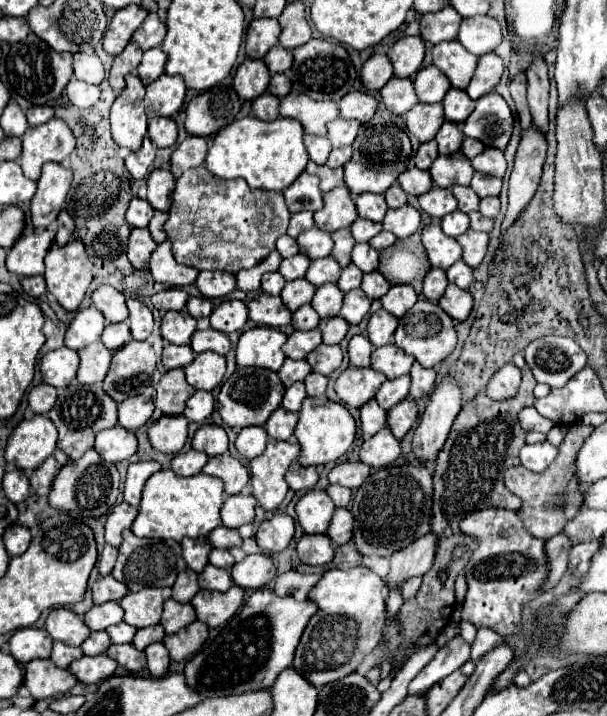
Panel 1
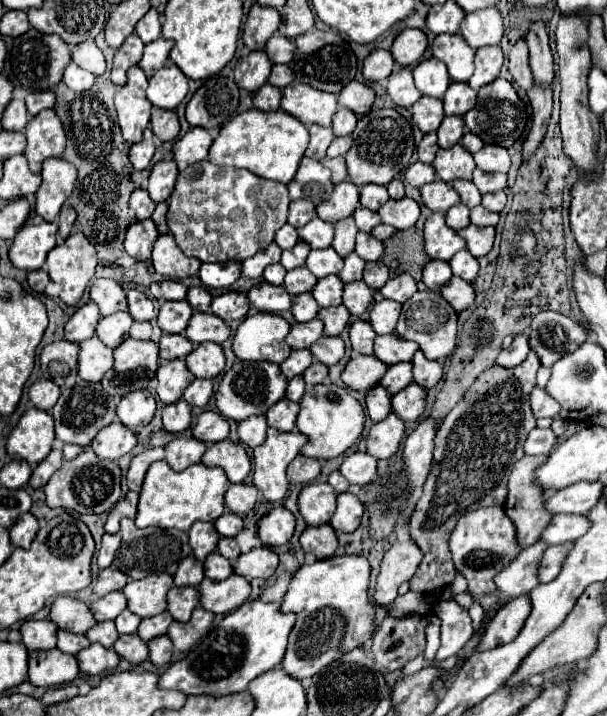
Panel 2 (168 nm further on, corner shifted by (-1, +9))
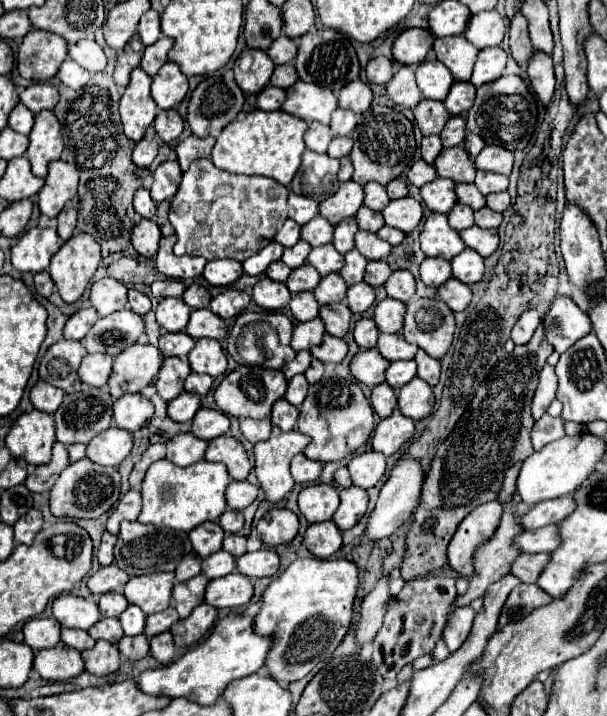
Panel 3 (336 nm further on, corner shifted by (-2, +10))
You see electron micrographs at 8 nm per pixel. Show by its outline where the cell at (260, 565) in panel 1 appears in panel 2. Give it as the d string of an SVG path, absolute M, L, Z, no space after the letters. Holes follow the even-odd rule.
M253 548L247 554L241 554L235 562L235 574L253 580L253 578L269 578L275 574L279 558L269 548Z

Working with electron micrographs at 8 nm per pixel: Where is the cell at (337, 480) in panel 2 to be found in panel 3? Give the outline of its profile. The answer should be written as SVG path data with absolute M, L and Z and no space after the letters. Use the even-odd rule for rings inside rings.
M340 467L340 469L334 473L334 485L336 485L338 489L346 489L346 487L352 485L352 479L350 479L350 473L348 473L346 467Z

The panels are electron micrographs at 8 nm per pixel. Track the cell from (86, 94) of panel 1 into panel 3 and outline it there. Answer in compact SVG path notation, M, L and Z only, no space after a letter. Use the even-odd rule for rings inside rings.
M66 59L58 71L58 79L70 89L80 89L82 85L86 85L86 81L92 79L92 75L94 75L92 71L86 71L72 59Z

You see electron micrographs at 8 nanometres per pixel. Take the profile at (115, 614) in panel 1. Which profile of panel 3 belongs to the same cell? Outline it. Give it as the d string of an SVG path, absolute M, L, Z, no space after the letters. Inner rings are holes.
M110 591L100 595L98 599L98 609L102 613L102 617L120 617L128 607L128 601L124 597L124 593L120 591Z

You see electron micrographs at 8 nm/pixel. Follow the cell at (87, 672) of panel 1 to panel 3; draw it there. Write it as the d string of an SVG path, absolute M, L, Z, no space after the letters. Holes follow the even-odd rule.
M96 641L92 649L82 651L82 659L86 663L86 671L92 675L110 675L120 667L120 651L110 641Z

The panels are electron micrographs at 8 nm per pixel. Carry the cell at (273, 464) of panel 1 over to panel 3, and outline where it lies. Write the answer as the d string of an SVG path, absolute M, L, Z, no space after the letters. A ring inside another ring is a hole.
M274 427L272 437L264 443L254 445L254 471L260 481L260 487L266 493L266 501L278 503L294 487L290 475L290 459L296 453L302 453L310 439L298 431L284 433Z

